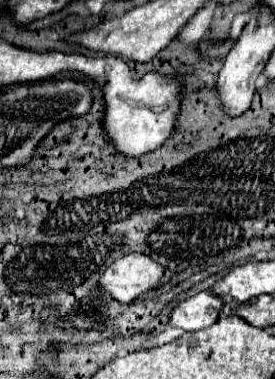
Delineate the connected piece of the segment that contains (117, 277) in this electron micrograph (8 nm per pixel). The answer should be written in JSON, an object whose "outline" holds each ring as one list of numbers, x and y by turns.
{"outline":[[130,253,112,263,100,277,102,287,106,287,114,299,120,303,130,303,160,285,164,277,164,265,156,263,148,255]]}

